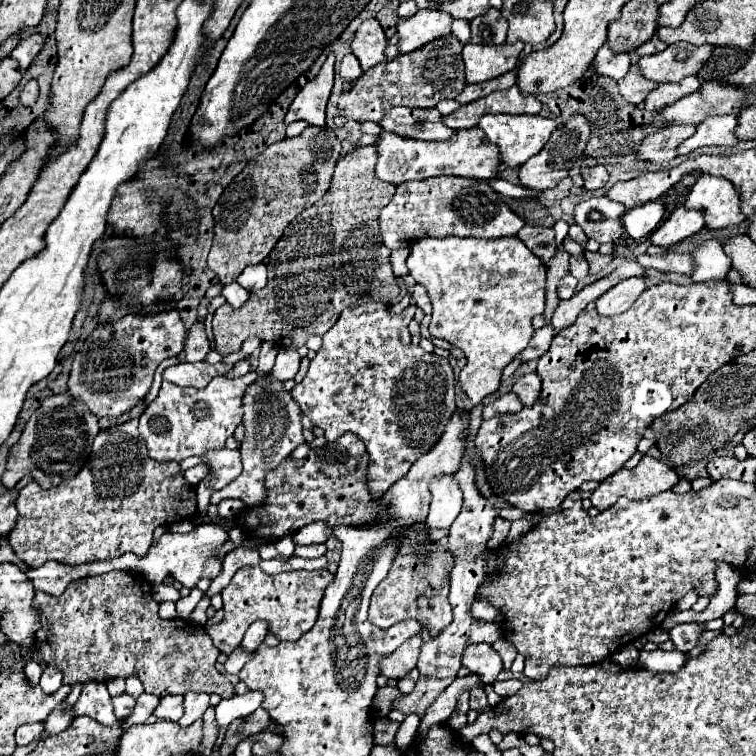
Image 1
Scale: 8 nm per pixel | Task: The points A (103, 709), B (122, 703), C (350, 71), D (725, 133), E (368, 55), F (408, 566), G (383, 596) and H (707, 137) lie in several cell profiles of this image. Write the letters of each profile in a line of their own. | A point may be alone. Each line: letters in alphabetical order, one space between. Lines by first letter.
A
B
C
D H
E
F G

